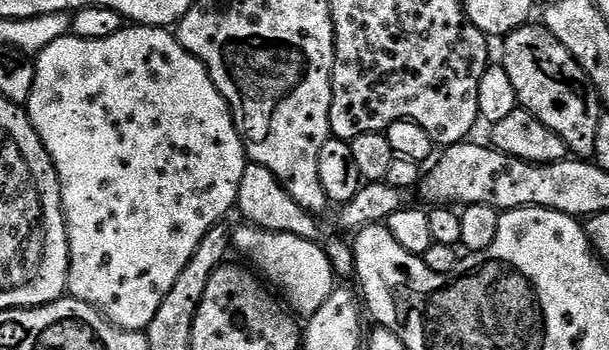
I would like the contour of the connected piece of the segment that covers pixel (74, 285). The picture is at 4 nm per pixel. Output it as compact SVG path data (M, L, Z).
M129 24L115 32L115 36L107 36L107 40L83 40L66 36L55 40L55 44L47 44L47 48L43 48L43 52L35 58L35 80L27 103L27 113L59 176L61 203L69 237L68 293L94 306L121 330L148 331L151 320L155 320L155 312L159 312L159 304L163 304L163 296L175 288L179 272L183 272L191 256L195 256L199 240L203 240L203 236L207 236L207 232L211 232L218 222L228 219L229 210L231 214L236 207L239 180L243 180L247 159L227 100L219 88L215 88L205 65L194 54L184 50L168 29Z

